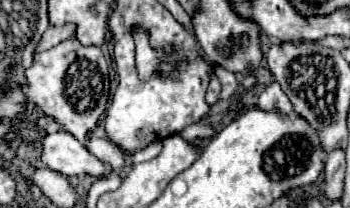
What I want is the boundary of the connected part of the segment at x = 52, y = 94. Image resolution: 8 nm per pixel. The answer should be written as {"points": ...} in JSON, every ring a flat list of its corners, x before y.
{"points":[[71,38,47,52,35,54,33,64,25,70,25,84,21,84,21,90,27,96,27,102,35,104,41,114,53,118,77,140,85,140,107,110,109,68,101,48,79,46,81,44]]}

